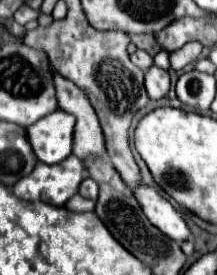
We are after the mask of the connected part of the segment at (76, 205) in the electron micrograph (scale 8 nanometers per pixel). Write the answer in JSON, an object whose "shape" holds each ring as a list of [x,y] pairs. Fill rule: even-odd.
{"shape":[[[72,197],[66,205],[70,211],[94,211],[94,201],[92,199],[86,199],[86,197]]]}

